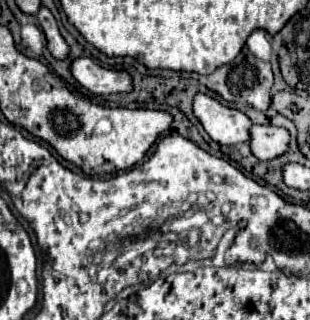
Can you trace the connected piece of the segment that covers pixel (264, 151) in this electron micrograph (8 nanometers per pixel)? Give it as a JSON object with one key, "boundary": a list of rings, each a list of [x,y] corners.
{"boundary":[[[254,125],[250,149],[258,159],[276,159],[288,151],[290,133],[284,127],[272,125]]]}

